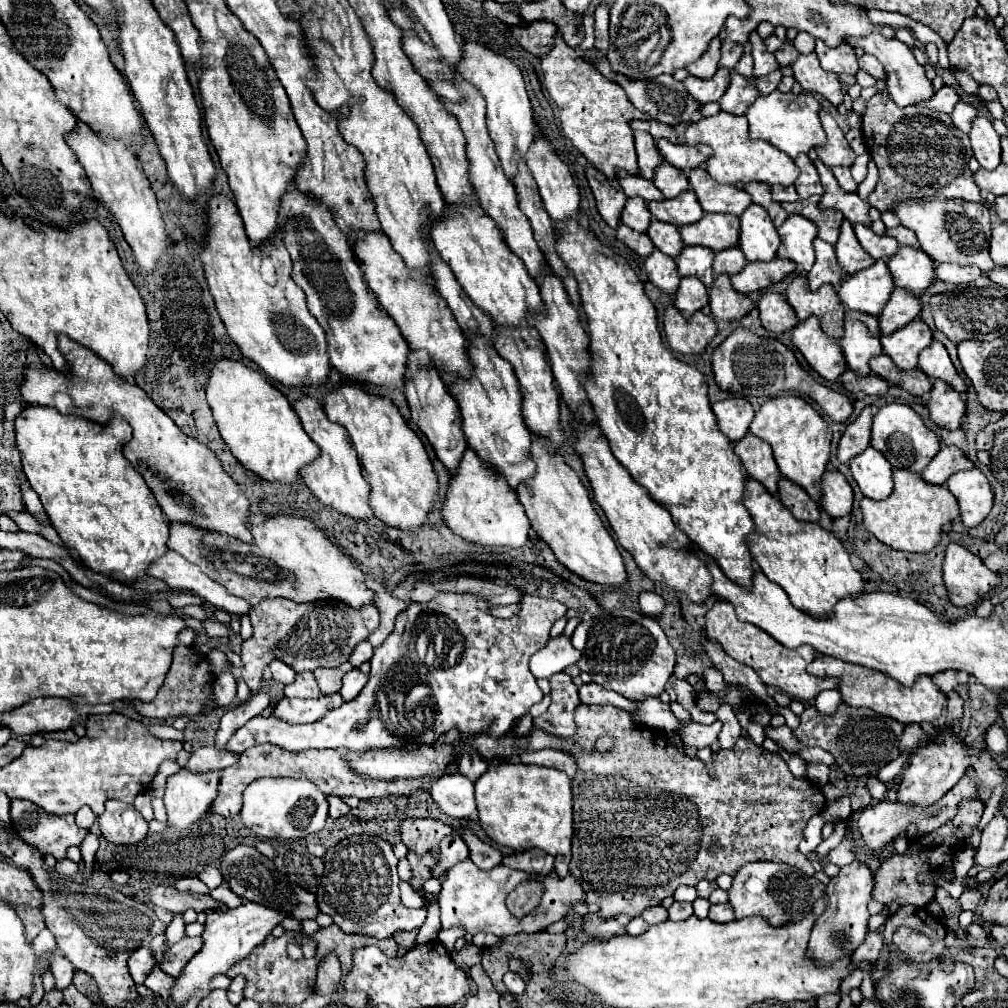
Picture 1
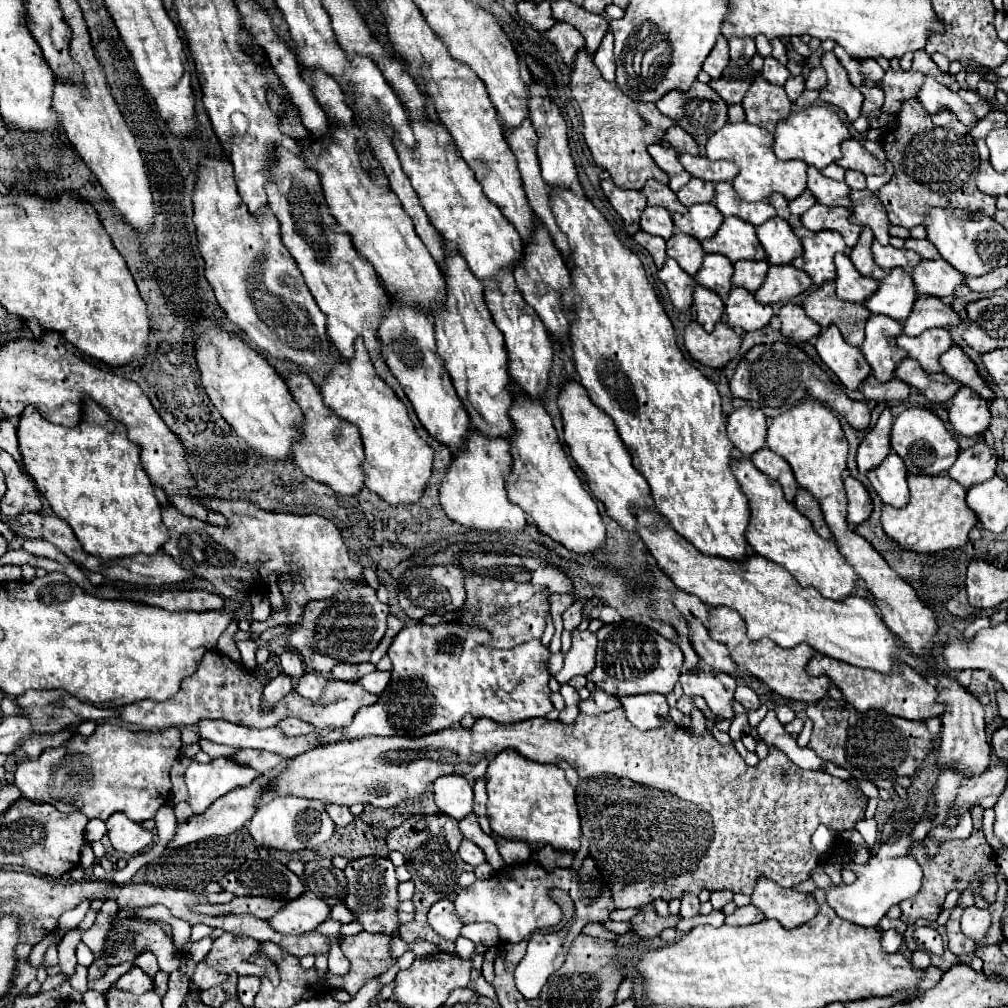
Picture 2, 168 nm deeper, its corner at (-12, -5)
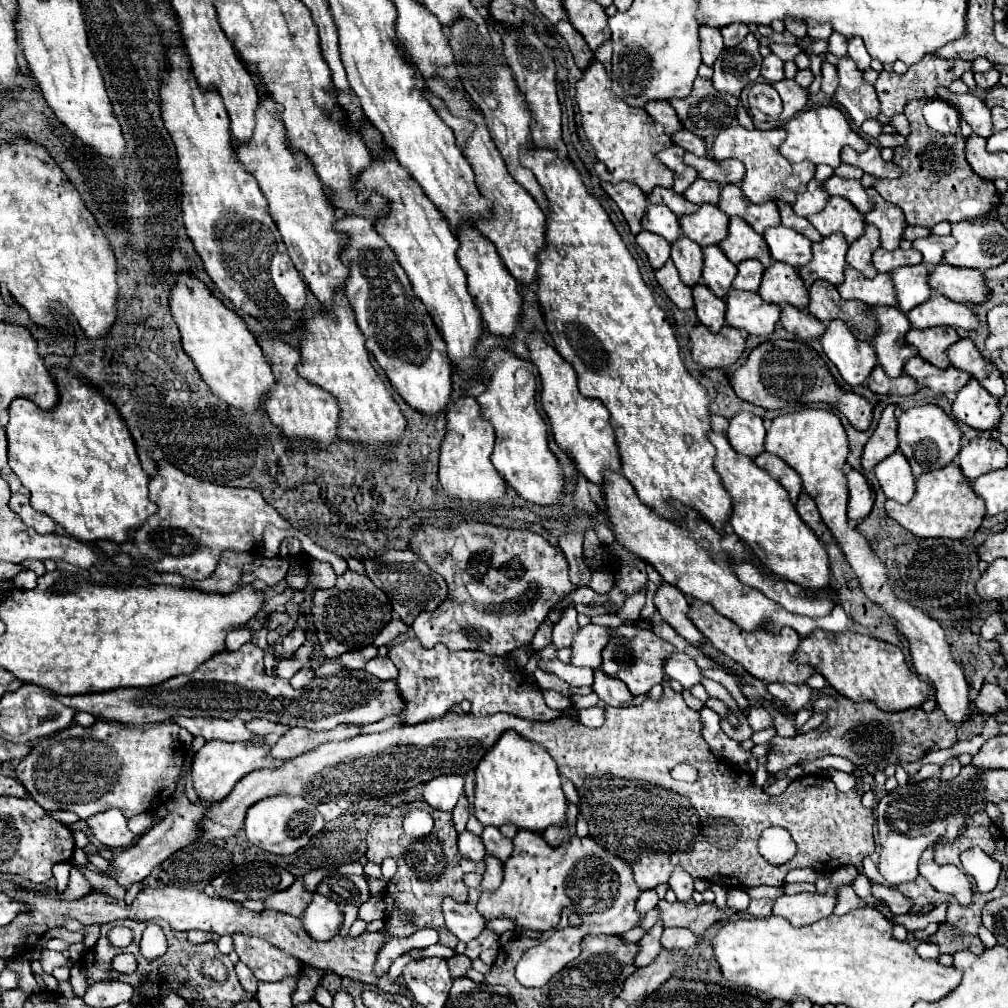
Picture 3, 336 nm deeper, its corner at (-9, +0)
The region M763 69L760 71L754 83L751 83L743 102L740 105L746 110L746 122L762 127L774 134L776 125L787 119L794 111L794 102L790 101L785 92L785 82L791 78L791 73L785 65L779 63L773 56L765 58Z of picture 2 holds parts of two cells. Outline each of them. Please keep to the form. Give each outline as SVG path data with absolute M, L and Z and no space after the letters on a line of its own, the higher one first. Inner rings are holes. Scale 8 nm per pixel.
M773 56L765 58L763 69L760 71L759 76L766 79L768 83L773 85L784 86L787 79L791 78L791 73L787 70L785 65L779 63Z
M759 75L751 83L740 105L746 110L746 122L772 134L776 125L795 111L794 102L787 97L784 86L768 83Z

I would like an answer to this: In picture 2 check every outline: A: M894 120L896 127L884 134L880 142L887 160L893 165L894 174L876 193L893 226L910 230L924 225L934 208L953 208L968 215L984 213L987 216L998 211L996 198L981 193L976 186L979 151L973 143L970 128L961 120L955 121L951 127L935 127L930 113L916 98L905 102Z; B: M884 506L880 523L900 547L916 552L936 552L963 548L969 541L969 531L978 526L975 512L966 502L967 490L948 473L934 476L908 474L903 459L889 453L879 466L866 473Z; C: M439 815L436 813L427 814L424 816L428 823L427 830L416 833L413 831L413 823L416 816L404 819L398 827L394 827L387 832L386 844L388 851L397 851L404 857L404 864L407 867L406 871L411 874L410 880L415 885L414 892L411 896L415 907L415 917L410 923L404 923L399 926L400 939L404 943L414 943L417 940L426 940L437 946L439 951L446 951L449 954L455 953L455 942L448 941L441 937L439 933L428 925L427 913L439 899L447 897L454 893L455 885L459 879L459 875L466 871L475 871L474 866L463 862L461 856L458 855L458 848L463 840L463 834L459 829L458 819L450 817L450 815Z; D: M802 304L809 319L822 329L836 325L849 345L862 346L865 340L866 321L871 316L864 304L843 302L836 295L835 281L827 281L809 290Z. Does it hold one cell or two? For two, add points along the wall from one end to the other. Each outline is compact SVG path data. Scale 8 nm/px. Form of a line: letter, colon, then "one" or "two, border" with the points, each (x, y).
A: one
B: two, border (908, 474), (906, 479), (909, 489), (908, 502), (901, 507), (884, 504)
C: one
D: one

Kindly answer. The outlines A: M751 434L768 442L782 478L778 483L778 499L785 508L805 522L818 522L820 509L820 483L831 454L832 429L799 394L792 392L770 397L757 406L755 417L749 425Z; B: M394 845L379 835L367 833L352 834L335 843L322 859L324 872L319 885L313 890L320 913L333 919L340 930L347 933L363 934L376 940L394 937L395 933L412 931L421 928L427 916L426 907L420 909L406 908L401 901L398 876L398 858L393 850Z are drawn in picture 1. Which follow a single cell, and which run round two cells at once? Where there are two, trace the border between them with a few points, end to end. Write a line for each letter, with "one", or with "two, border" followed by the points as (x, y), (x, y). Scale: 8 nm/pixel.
A: two, border (782, 477), (786, 476), (800, 485), (818, 503)
B: one

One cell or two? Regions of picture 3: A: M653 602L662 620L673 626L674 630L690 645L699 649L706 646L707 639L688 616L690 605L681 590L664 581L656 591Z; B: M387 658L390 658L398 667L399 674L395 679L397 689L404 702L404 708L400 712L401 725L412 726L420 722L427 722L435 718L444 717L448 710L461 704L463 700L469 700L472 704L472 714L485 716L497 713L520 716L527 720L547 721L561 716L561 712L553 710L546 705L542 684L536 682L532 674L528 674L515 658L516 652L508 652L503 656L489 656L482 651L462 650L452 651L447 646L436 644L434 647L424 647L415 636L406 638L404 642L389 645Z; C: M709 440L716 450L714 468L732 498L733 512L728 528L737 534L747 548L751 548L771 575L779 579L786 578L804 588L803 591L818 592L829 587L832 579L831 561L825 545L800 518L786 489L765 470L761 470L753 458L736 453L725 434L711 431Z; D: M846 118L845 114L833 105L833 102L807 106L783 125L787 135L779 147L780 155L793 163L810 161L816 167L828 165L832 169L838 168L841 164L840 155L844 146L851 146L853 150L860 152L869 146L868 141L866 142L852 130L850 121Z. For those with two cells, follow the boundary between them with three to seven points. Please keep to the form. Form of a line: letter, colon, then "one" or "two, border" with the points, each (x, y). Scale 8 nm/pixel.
A: one
B: one
C: one
D: one

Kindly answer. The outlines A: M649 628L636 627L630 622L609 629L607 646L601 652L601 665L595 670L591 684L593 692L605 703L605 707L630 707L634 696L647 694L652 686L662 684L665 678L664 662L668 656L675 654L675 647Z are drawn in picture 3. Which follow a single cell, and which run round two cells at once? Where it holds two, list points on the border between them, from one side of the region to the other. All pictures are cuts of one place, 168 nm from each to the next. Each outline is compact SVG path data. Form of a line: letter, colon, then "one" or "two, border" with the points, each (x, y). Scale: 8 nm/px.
A: two, border (599, 669), (609, 676), (619, 679), (634, 695)

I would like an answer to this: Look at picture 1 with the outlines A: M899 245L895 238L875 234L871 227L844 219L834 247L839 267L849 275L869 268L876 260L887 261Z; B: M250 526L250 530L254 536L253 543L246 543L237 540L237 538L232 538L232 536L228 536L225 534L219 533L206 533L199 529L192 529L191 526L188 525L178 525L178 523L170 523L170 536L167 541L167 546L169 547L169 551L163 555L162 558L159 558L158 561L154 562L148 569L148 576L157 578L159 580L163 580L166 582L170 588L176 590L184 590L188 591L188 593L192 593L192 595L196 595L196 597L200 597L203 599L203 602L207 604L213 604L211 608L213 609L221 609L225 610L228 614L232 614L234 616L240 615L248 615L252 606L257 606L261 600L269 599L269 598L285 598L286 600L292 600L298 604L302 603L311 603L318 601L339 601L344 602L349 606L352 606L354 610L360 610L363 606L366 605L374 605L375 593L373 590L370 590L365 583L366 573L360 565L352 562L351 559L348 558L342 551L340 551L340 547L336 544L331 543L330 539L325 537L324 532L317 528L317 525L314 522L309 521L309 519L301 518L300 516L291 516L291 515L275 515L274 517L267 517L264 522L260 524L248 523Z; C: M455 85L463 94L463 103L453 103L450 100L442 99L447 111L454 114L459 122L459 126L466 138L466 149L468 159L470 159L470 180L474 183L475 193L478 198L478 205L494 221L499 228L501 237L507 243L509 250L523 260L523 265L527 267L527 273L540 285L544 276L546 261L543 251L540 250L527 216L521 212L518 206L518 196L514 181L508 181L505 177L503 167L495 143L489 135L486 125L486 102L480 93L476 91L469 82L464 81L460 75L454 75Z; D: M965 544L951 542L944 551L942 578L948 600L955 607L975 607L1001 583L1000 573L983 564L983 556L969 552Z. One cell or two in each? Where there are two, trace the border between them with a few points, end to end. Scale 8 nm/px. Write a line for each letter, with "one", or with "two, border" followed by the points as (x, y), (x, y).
A: two, border (852, 223), (854, 234), (860, 245), (875, 261)
B: two, border (170, 549), (195, 563), (212, 579), (218, 581), (231, 593), (246, 599), (252, 605)
C: one
D: one

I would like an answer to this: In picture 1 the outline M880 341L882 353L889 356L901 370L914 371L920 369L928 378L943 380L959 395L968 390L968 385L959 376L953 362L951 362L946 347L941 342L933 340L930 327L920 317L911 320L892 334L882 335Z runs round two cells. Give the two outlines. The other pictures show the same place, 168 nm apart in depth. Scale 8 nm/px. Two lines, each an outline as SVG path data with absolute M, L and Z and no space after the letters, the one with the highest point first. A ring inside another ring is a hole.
M920 318L895 330L892 334L881 336L882 353L889 356L897 367L904 371L918 369L920 352L933 340L930 327Z
M937 340L920 352L918 357L918 369L926 374L928 378L939 379L949 384L959 395L968 390L968 385L959 376L946 347Z

